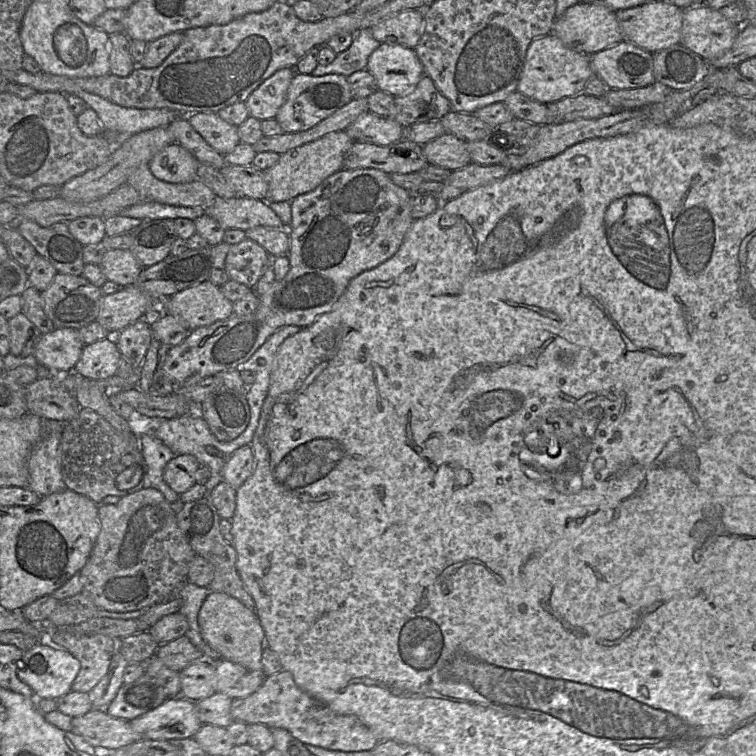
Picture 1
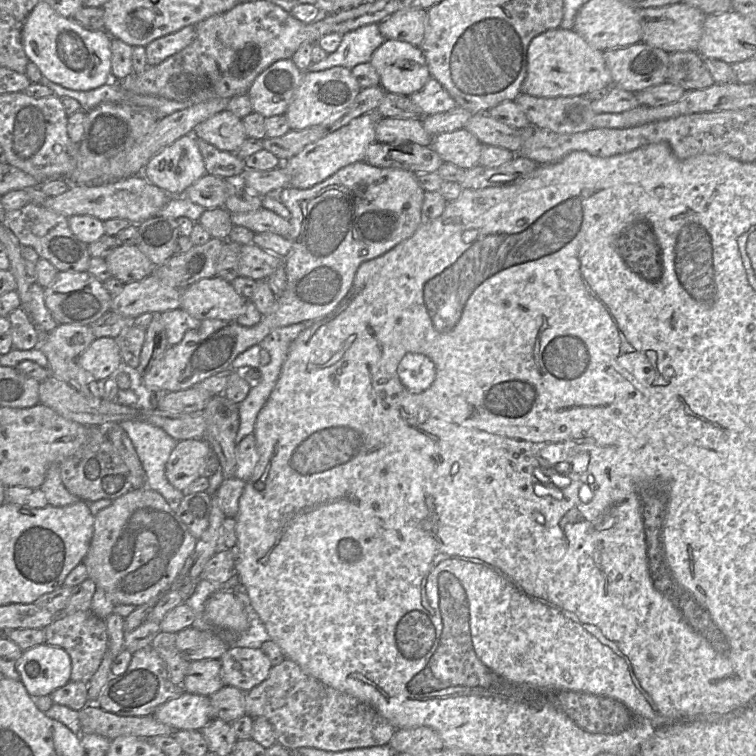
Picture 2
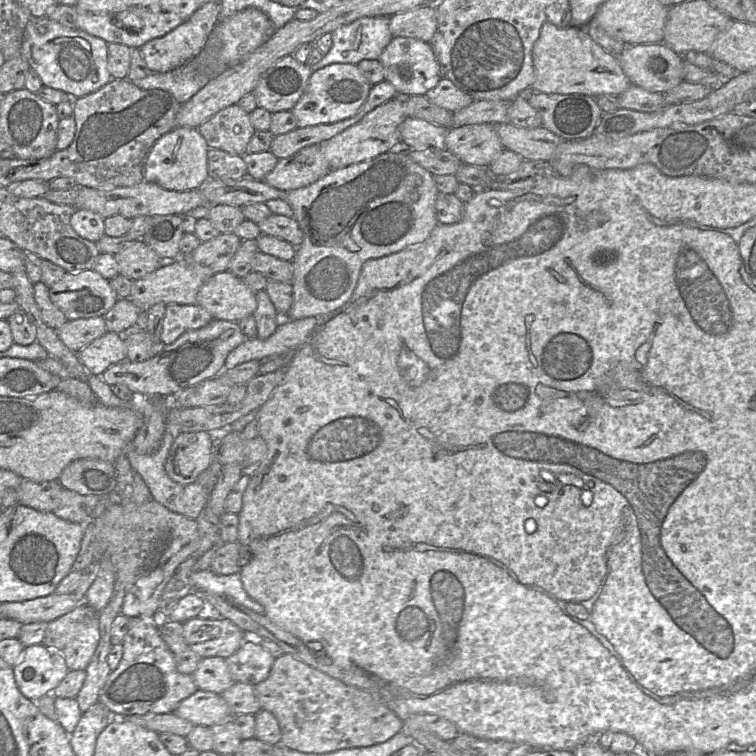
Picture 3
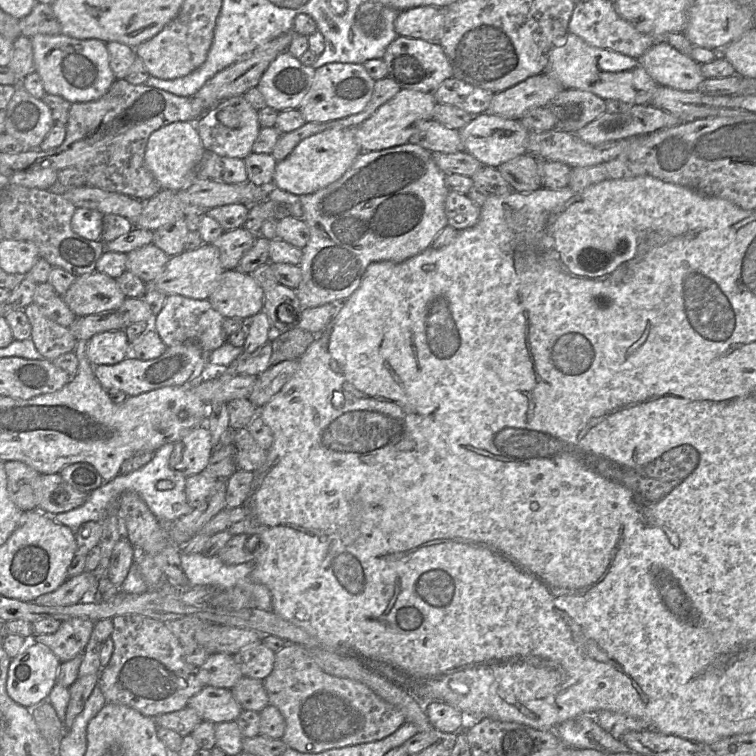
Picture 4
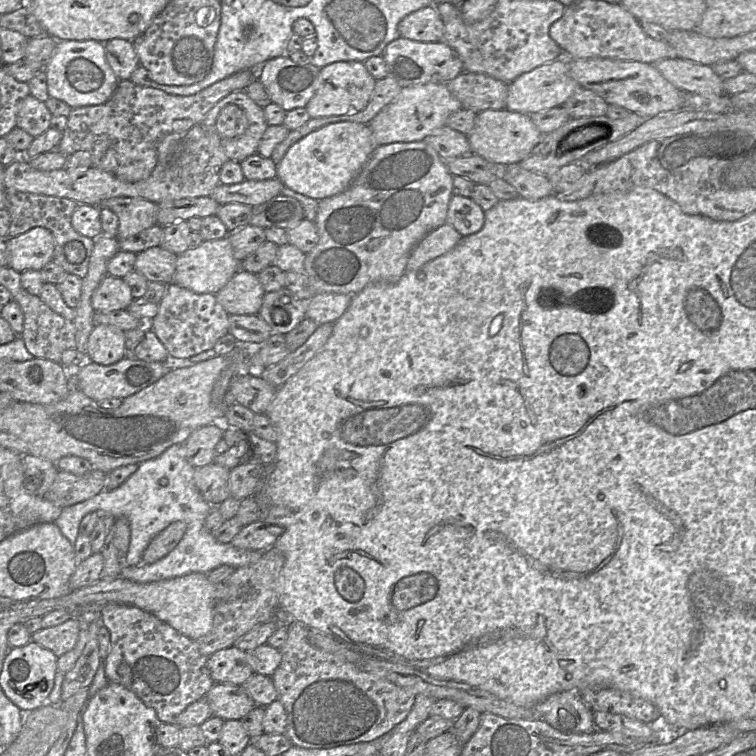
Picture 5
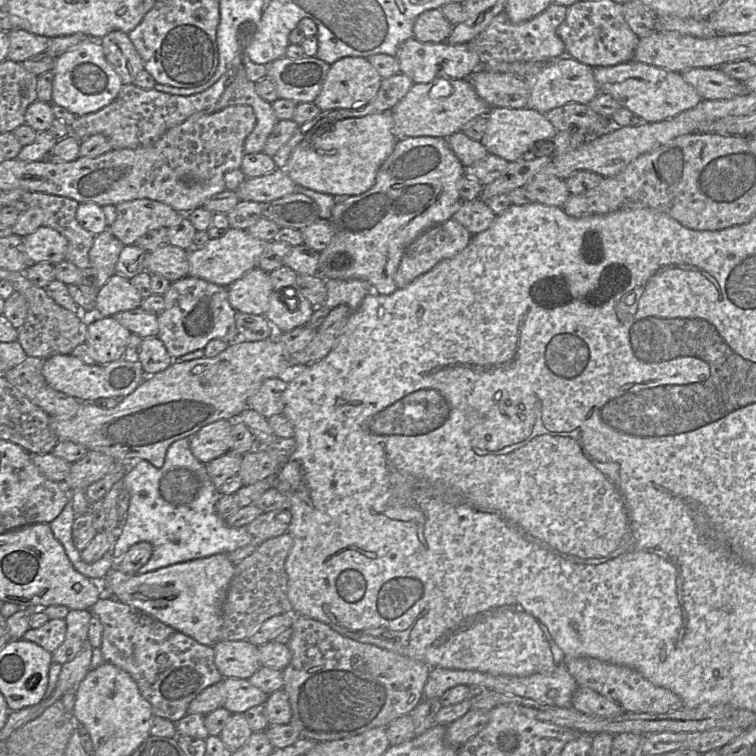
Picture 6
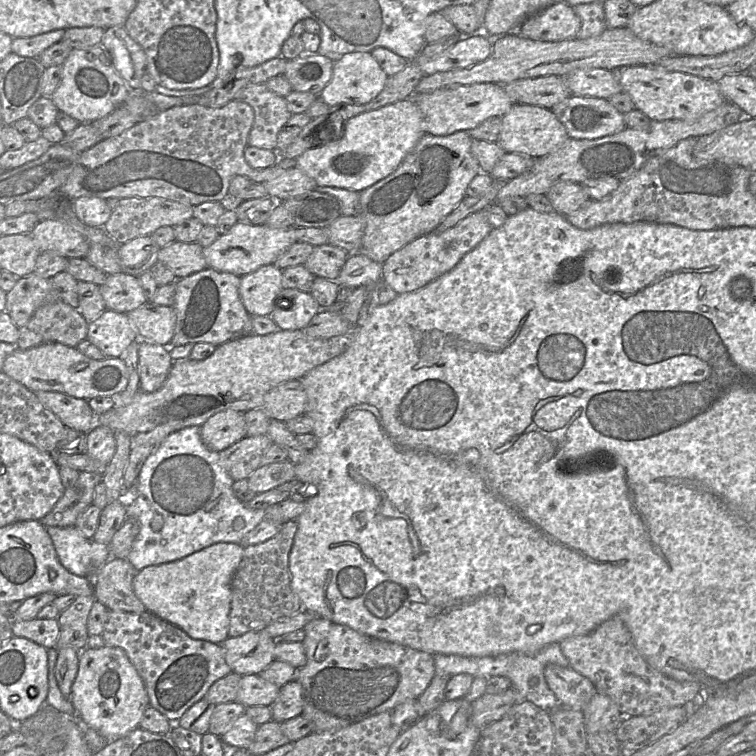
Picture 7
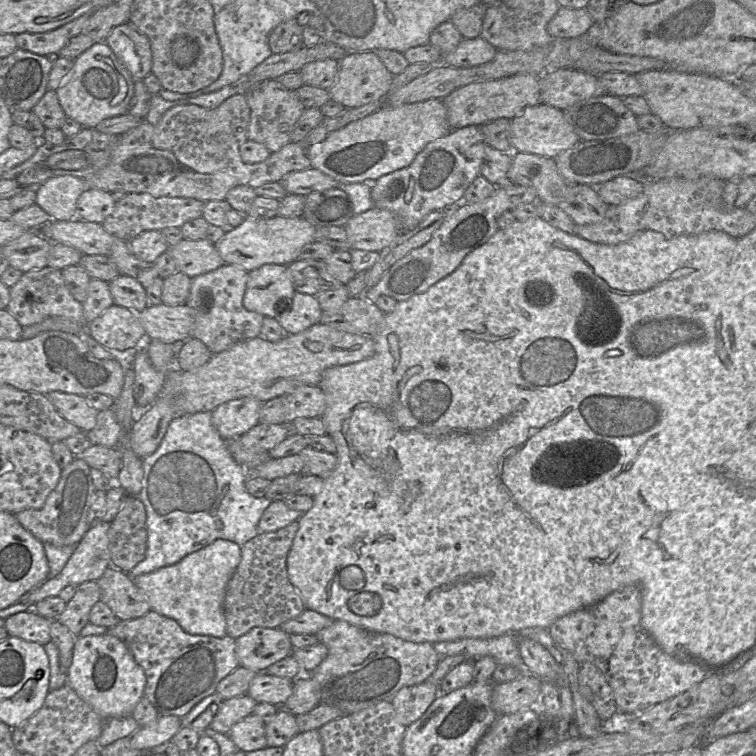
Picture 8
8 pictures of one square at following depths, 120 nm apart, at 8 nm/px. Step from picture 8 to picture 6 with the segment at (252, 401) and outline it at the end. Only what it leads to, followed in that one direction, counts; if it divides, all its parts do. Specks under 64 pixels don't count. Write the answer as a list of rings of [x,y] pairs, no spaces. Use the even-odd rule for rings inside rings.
[[[218,420],[202,427],[190,437],[190,450],[205,465],[231,450],[234,421]]]

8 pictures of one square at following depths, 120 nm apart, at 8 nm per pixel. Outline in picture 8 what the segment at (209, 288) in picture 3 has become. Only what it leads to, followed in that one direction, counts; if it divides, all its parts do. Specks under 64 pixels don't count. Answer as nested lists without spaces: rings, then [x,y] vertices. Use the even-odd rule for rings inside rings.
[[[264,264],[248,272],[243,305],[248,311],[275,318],[287,311],[294,293],[287,266]]]

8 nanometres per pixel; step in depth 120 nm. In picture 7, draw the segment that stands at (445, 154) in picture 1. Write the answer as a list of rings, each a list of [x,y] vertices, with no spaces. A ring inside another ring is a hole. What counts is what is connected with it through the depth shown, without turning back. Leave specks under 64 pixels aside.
[[[514,104],[509,112],[501,117],[501,132],[497,143],[506,153],[517,153],[539,159],[553,152],[568,139],[565,127],[550,109],[528,104]]]

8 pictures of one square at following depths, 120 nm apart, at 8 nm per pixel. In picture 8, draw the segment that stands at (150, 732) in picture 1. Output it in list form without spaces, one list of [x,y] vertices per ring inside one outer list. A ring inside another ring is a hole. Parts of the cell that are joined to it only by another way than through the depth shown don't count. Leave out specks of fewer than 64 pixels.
[[[258,673],[251,681],[247,694],[257,703],[266,702],[281,707],[292,695],[293,681],[268,673]]]

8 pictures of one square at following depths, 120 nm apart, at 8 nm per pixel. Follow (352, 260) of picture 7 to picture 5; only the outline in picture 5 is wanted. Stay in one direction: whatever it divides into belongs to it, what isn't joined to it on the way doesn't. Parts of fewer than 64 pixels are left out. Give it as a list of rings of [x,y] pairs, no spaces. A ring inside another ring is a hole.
[[[319,293],[315,294],[306,307],[306,317],[314,320],[318,326],[324,323],[335,323],[347,310],[354,294]]]

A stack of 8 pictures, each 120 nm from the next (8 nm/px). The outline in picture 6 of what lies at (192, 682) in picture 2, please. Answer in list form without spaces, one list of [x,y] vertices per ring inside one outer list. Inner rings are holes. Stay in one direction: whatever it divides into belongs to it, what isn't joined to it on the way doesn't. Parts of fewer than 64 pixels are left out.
[[[248,640],[218,641],[213,648],[215,665],[224,678],[249,679],[262,667],[259,647]]]

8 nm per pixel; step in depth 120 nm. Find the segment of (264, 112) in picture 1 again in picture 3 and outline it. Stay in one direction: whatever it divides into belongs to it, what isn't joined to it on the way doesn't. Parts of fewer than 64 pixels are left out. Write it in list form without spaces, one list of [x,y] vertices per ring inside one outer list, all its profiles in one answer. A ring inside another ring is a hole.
[[[287,55],[261,76],[254,95],[257,105],[270,113],[291,111],[305,92],[312,69]]]

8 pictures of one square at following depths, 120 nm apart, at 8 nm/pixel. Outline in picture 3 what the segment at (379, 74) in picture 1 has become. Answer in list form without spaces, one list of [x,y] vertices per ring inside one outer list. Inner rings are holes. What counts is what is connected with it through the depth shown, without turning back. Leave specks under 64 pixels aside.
[[[393,37],[380,55],[385,80],[390,82],[400,97],[425,95],[442,78],[440,65],[429,43],[415,38]]]

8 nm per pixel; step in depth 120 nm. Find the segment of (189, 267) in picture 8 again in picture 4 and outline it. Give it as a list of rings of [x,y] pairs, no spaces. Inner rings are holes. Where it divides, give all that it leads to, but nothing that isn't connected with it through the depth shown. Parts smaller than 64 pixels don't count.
[[[151,243],[127,253],[126,269],[147,284],[164,271],[169,259],[164,251]]]

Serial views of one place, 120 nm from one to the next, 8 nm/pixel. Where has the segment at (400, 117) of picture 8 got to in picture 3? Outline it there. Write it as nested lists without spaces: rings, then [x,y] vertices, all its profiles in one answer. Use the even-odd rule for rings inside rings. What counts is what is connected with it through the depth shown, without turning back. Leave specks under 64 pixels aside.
[[[318,143],[302,148],[290,157],[279,159],[263,181],[279,190],[291,191],[312,184],[329,171],[328,162]]]

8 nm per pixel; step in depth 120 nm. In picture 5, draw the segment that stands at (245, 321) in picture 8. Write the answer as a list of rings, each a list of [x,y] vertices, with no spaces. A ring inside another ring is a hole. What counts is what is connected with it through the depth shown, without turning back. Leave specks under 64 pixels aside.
[[[177,284],[168,285],[159,312],[148,324],[165,346],[172,362],[186,360],[211,350],[218,339],[229,333],[229,314],[214,294],[198,294]]]

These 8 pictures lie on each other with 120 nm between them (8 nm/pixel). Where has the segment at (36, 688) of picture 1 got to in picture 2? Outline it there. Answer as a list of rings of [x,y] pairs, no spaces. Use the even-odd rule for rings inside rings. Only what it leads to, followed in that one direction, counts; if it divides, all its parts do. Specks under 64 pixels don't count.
[[[46,643],[23,651],[17,662],[20,680],[31,697],[51,695],[71,677],[71,658],[60,647]]]

